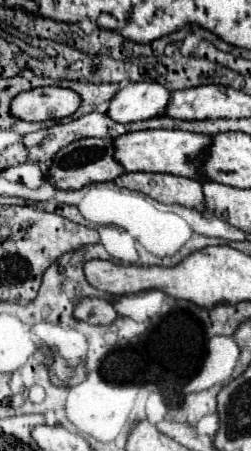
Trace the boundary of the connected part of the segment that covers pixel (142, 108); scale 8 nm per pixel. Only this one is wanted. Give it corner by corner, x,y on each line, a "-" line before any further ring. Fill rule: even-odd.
138,82
120,88
120,92
112,98
108,116
122,124
148,120
154,116
162,116
172,92
164,88
160,82

